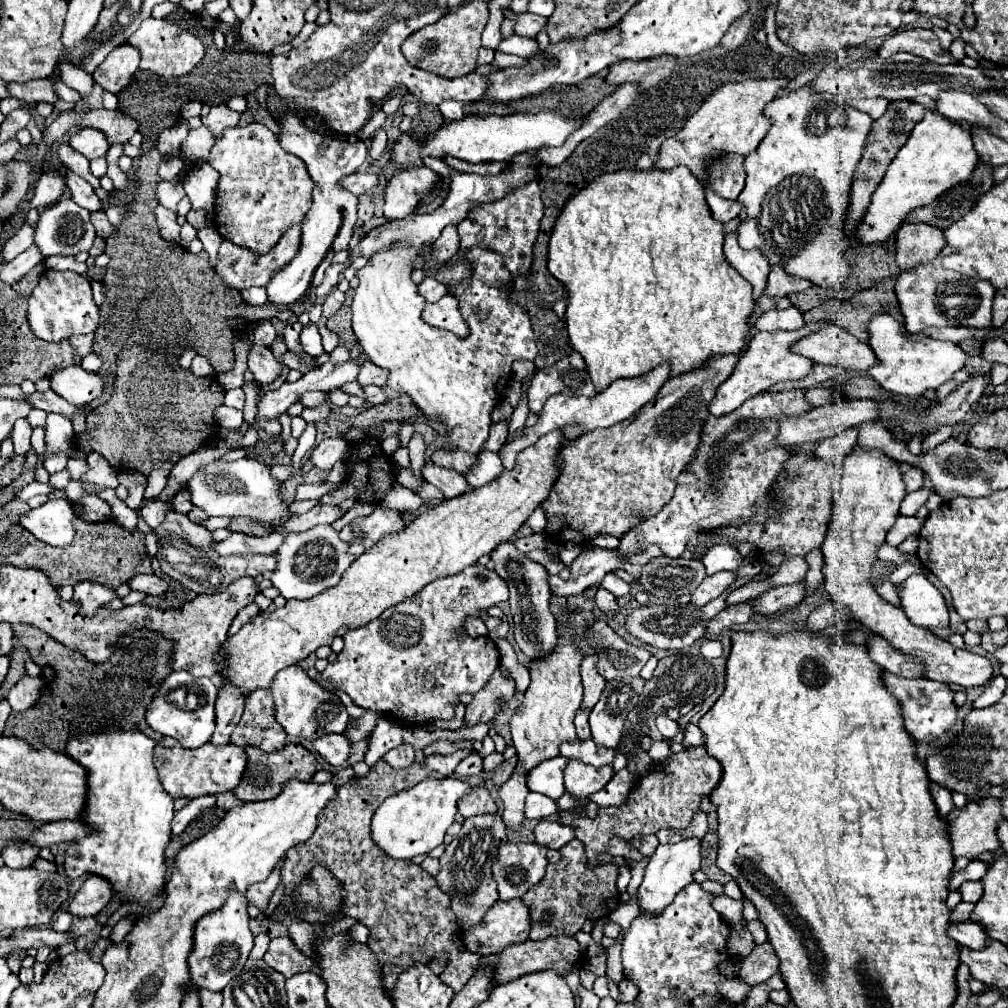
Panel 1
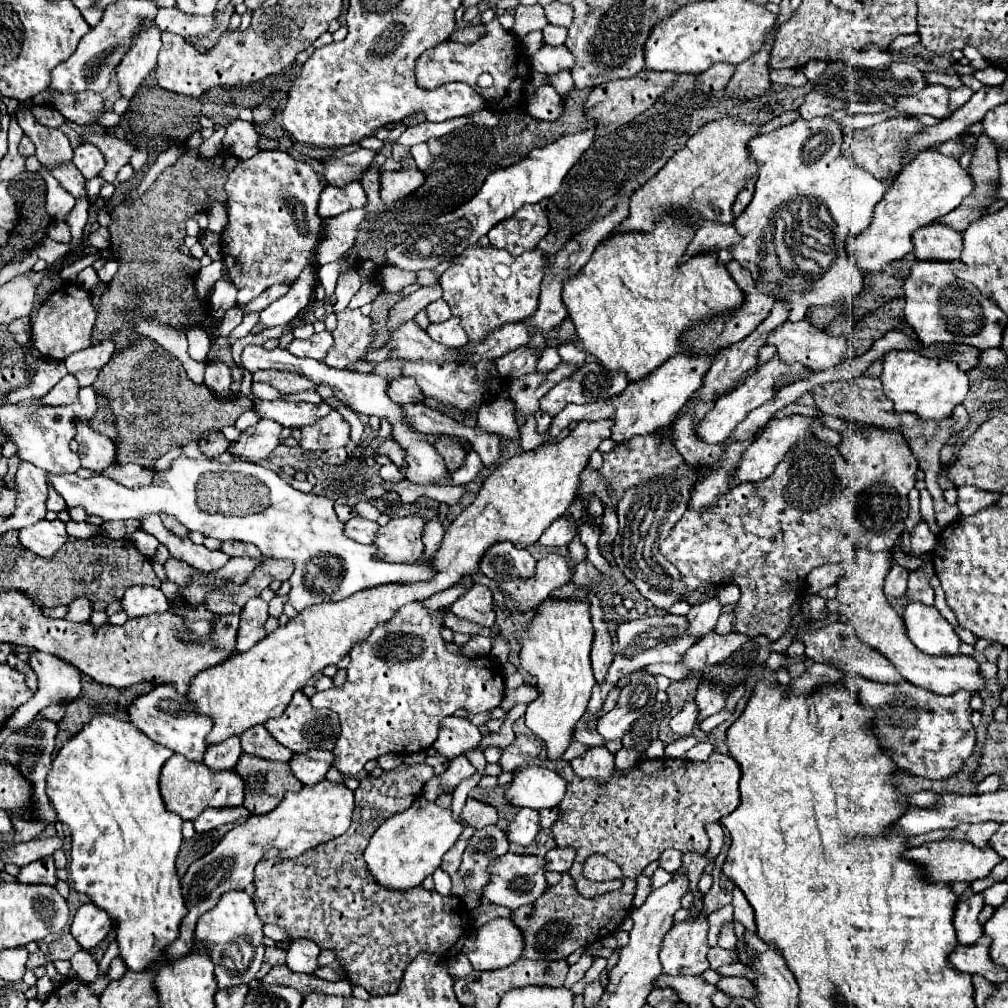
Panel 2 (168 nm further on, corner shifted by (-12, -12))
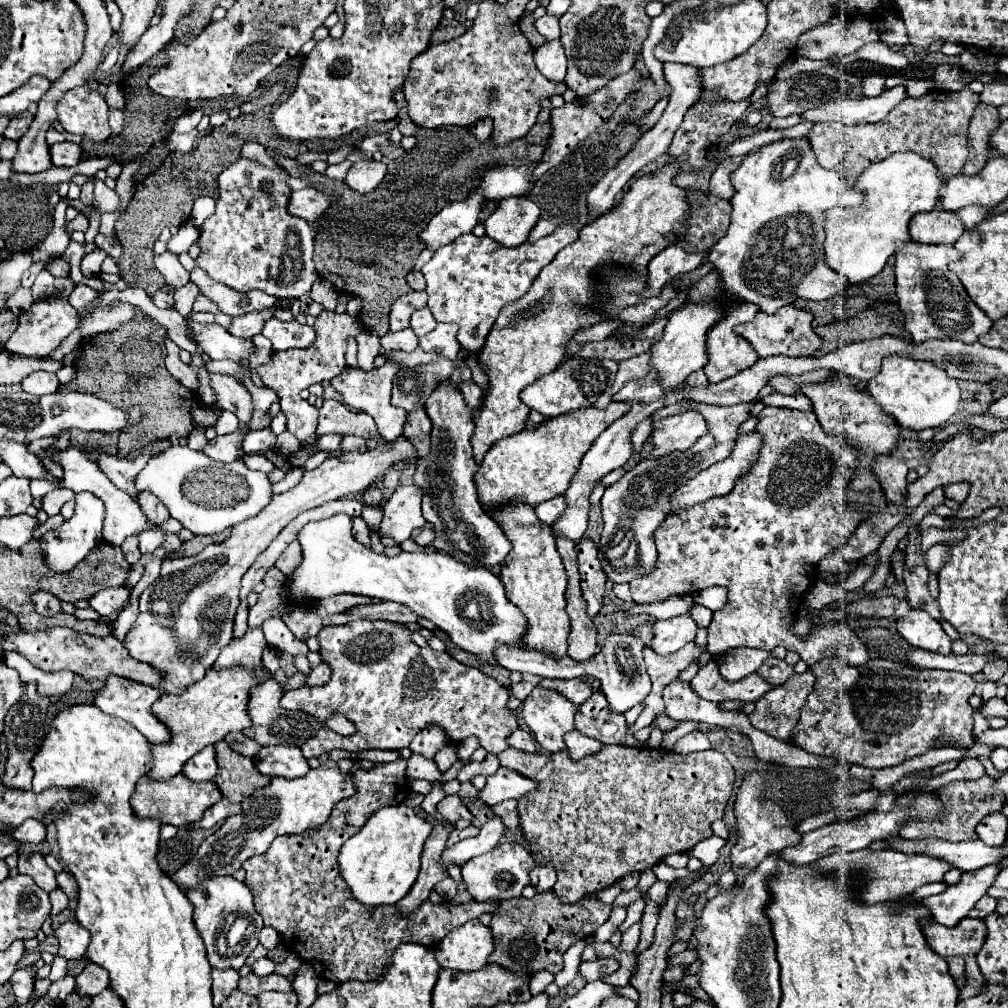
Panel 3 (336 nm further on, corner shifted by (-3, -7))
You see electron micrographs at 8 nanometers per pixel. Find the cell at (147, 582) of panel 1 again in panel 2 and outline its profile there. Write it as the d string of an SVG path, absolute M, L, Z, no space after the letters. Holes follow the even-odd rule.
M134 585L126 589L122 597L122 607L128 613L128 617L164 613L168 611L168 599L162 593L162 589L148 587L148 585Z

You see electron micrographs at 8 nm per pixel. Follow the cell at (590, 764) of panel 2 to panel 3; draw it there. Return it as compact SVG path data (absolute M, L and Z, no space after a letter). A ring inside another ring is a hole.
M571 730L565 734L565 744L567 744L567 750L571 754L573 760L581 760L583 756L589 756L589 754L597 754L603 744L595 738L589 738L585 734L581 734L579 730Z

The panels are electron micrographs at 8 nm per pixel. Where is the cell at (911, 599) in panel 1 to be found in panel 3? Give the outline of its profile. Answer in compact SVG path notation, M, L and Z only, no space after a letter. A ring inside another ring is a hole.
M911 610L907 616L899 618L897 632L915 648L951 654L951 638L945 634L941 624L923 610Z

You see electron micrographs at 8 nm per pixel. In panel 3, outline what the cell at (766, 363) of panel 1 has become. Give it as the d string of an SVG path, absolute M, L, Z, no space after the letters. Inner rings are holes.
M695 410L661 418L653 422L653 430L649 434L653 450L647 454L647 458L655 460L655 458L669 456L673 452L685 452L705 432L707 432L707 424L703 416Z

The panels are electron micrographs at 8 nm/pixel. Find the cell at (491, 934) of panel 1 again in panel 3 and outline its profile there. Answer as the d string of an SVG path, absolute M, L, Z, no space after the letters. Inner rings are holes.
M469 920L465 924L461 924L459 928L451 930L435 948L435 960L439 962L439 966L447 968L447 970L455 970L455 972L473 972L479 970L487 964L487 956L491 954L493 948L493 940L491 940L491 930L489 926L483 926L479 920Z

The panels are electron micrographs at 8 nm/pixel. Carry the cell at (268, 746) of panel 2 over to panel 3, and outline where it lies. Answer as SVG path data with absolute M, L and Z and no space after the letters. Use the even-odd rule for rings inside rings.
M231 732L231 736L225 736L225 742L229 744L231 750L235 750L247 758L255 758L255 752L259 752L259 748L261 748L259 744L255 744L255 740L243 736L241 732Z

